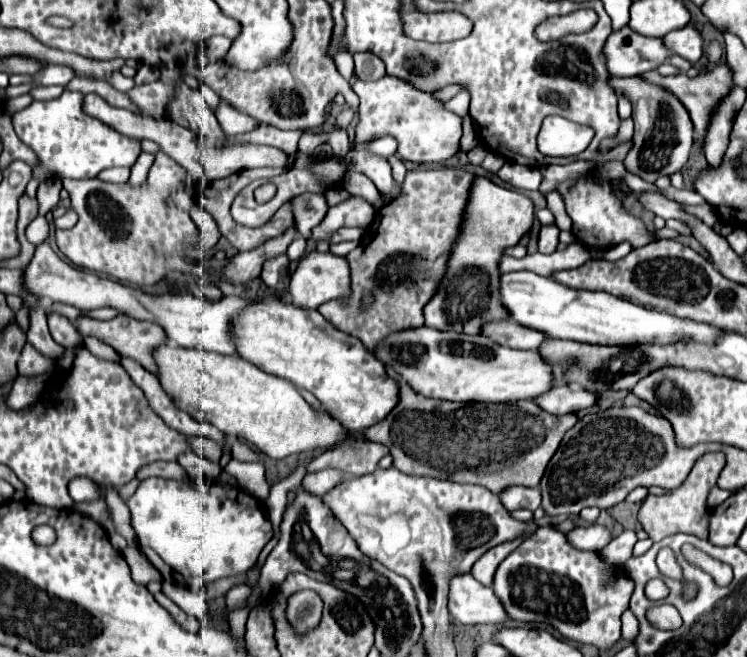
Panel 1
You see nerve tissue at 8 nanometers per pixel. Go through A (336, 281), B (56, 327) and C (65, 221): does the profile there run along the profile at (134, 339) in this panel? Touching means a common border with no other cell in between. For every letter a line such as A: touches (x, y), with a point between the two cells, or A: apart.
A: apart
B: touches (78, 331)
C: apart

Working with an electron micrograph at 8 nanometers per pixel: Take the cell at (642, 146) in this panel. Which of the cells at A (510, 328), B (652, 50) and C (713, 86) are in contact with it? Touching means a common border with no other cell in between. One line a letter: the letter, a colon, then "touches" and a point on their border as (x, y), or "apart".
A: apart
B: touches (624, 76)
C: touches (674, 97)

